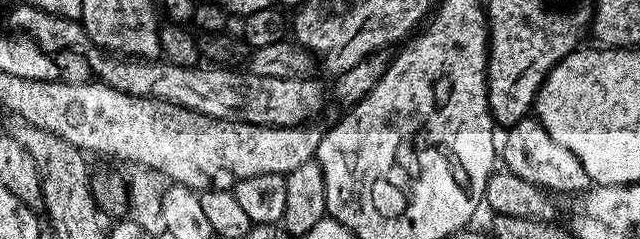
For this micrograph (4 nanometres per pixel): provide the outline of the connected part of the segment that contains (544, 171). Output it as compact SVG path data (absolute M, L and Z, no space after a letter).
M527 118L513 124L511 128L505 129L504 136L506 141L503 144L501 141L500 144L500 160L501 163L502 160L506 163L503 164L505 171L516 174L516 178L532 182L537 188L550 194L555 194L554 192L577 194L591 187L590 175L588 170L584 170L580 158L576 158L572 150L564 150L564 146L560 146L560 142L556 142L556 138L552 138L552 134L544 130L544 126L537 118Z

